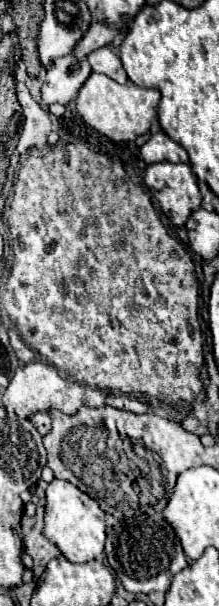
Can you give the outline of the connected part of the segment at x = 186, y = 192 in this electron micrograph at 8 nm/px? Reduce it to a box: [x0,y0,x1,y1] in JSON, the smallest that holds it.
[144,164,202,226]

